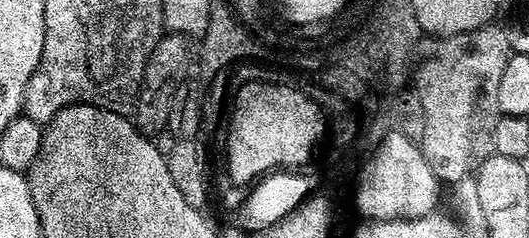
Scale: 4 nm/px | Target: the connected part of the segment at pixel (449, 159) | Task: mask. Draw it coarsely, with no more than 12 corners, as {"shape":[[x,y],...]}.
{"shape":[[495,22],[414,45],[421,147],[444,185],[493,155],[512,54]]}

